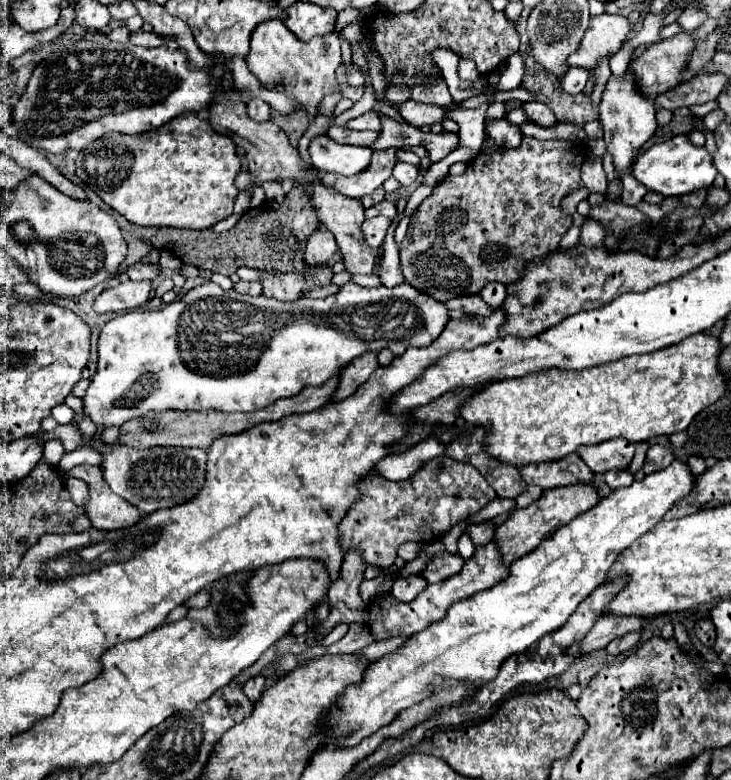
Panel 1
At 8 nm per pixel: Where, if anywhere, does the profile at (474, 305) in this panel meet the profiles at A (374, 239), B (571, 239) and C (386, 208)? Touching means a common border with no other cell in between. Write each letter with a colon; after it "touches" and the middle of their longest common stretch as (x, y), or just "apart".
A: apart
B: apart
C: apart

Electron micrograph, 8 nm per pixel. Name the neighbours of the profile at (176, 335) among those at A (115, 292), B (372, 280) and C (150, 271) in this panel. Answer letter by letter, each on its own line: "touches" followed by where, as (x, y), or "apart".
A: touches (129, 310)
B: touches (363, 286)
C: apart

